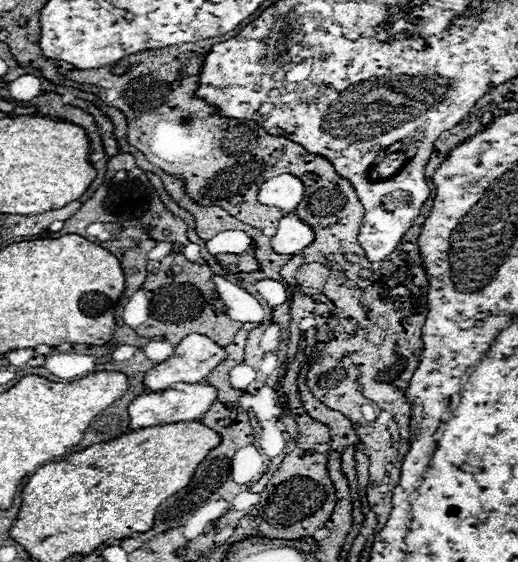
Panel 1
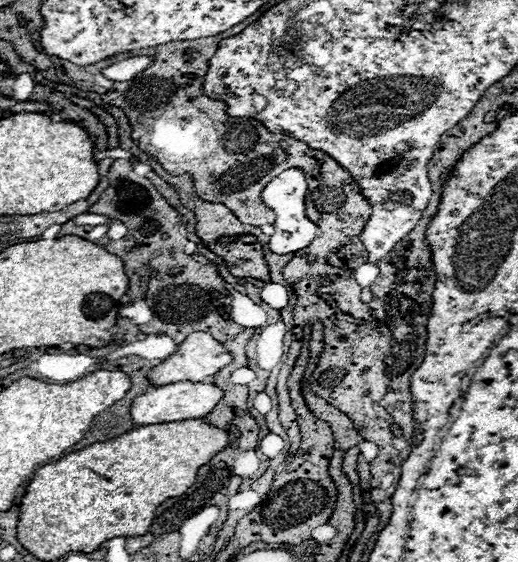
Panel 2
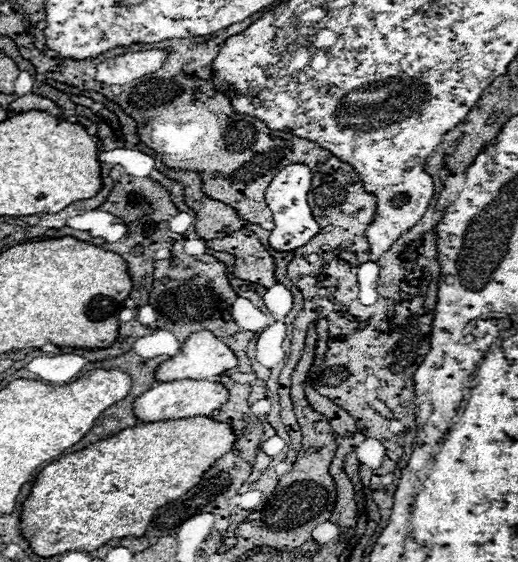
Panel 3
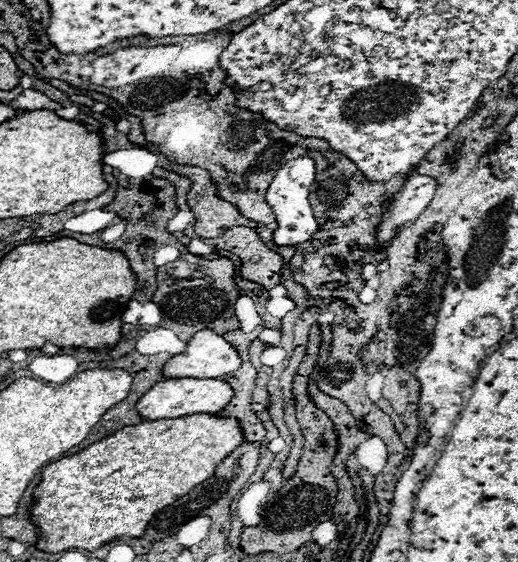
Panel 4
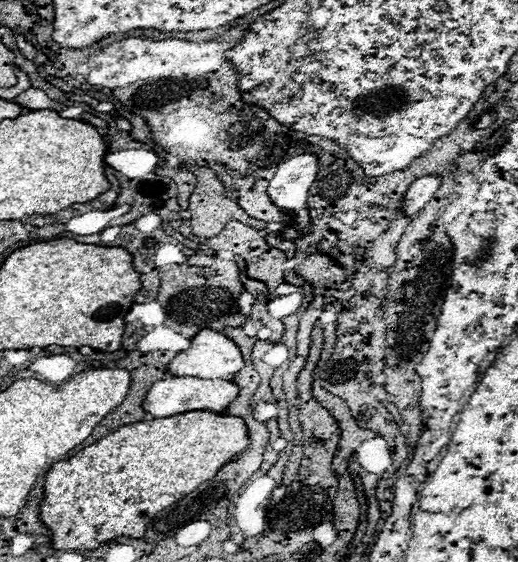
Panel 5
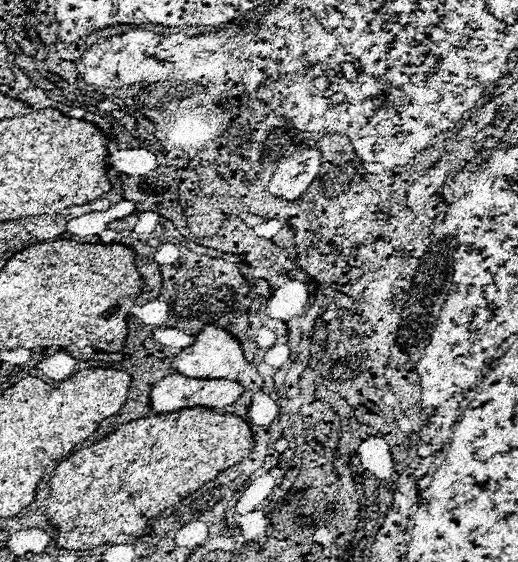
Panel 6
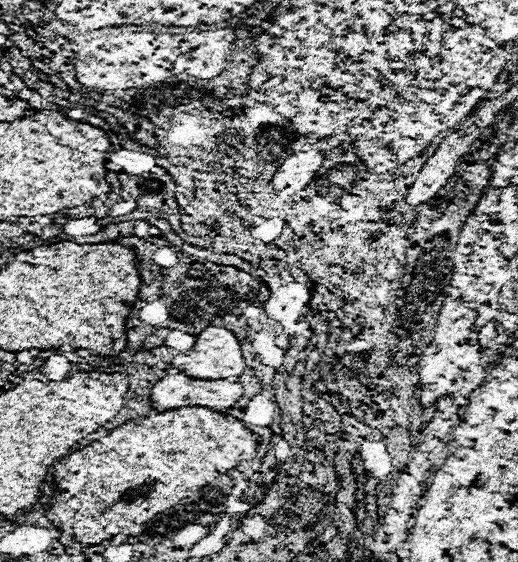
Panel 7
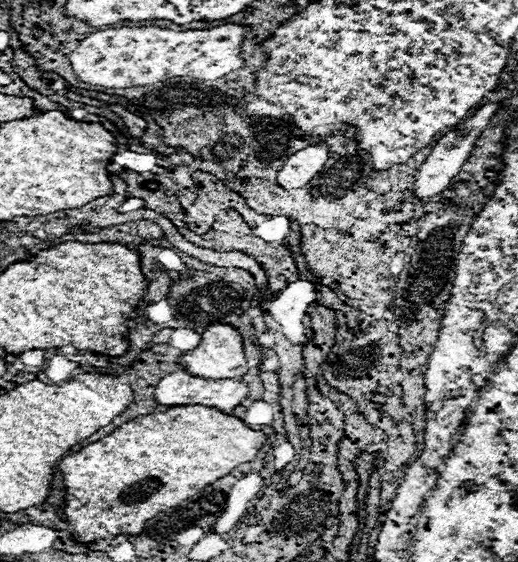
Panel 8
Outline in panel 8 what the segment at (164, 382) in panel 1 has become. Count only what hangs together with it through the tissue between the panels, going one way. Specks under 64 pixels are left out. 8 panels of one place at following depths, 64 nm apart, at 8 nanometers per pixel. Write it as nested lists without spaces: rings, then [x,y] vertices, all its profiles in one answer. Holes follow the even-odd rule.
[[[212,324],[202,334],[200,346],[192,352],[186,352],[180,358],[180,364],[194,376],[210,378],[210,380],[222,380],[222,378],[240,378],[248,372],[248,362],[244,356],[244,340],[242,334],[230,326],[230,324]]]

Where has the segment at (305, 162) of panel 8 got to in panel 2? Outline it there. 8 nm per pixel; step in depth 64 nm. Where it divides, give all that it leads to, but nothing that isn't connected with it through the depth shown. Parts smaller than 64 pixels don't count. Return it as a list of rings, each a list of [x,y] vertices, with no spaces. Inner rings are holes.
[[[288,168],[282,174],[278,174],[276,178],[272,178],[268,182],[268,186],[262,192],[262,202],[274,210],[276,220],[274,220],[274,234],[270,236],[268,248],[274,254],[290,254],[296,250],[306,248],[318,234],[320,228],[306,216],[306,192],[308,192],[308,182],[306,182],[306,174],[300,168]]]

